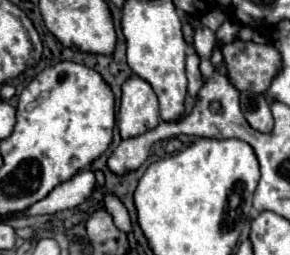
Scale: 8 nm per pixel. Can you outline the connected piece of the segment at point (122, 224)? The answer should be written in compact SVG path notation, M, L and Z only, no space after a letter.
M108 194L108 196L106 196L106 210L108 210L108 214L112 216L112 220L114 220L114 224L116 224L118 230L130 232L130 228L132 228L132 226L130 226L130 216L128 216L124 204L122 204L114 194Z

